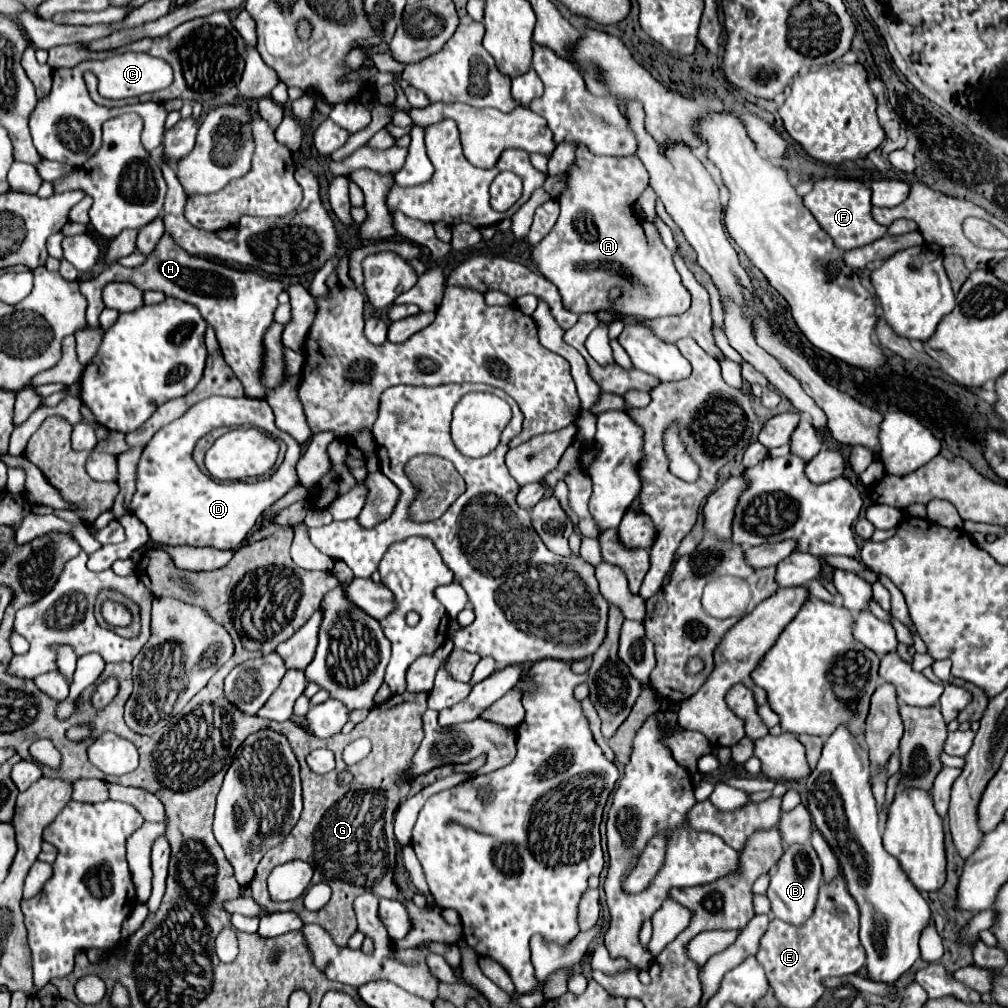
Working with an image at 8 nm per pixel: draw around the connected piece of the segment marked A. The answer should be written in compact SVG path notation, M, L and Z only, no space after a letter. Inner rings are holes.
M582 143L578 145L574 165L568 169L566 189L560 195L560 217L550 235L536 243L530 253L538 271L558 287L564 309L570 309L572 313L594 313L596 309L610 309L622 315L640 315L646 319L680 315L688 309L690 293L680 281L672 253L662 243L656 227L648 221L640 221L634 215L634 203L646 187L648 171L636 155L598 157ZM614 287L618 287L622 295L616 301L610 301L610 289Z

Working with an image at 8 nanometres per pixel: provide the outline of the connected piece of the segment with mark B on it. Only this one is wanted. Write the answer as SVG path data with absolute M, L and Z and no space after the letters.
M810 843L804 845L788 845L784 849L784 855L778 859L776 873L770 879L768 887L768 899L770 899L770 909L776 919L788 921L792 925L802 925L810 915L818 899L818 887L822 883L822 865L820 859Z

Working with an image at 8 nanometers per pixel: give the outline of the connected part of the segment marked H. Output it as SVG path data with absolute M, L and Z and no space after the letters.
M162 235L156 249L138 271L144 275L144 281L136 283L142 287L142 291L162 291L168 297L194 305L202 313L206 323L216 331L224 359L242 381L244 395L262 399L266 395L266 387L260 381L264 351L262 337L268 325L274 321L274 309L278 307L282 283L276 279L266 279L256 271L232 269L204 257L192 257L184 253L184 249L180 249L168 235Z

